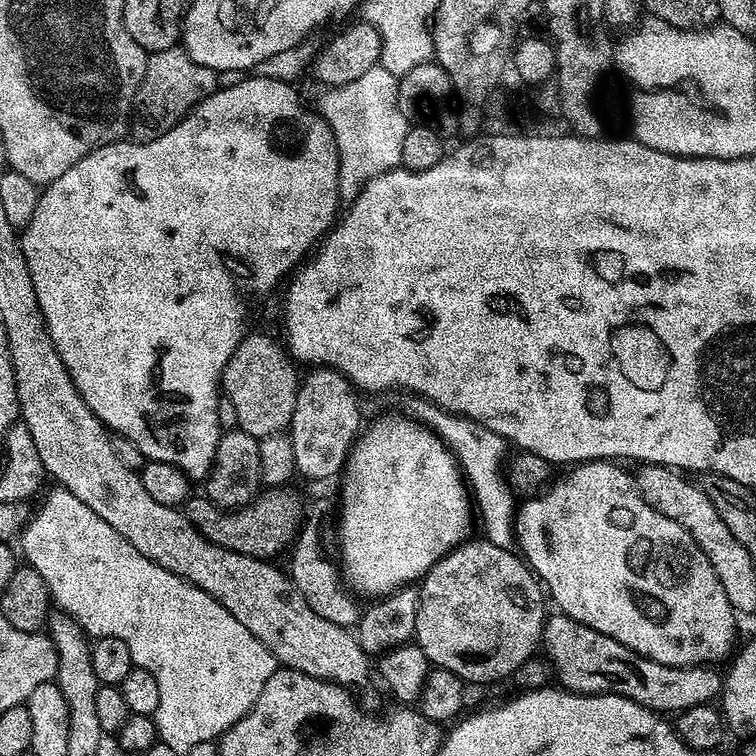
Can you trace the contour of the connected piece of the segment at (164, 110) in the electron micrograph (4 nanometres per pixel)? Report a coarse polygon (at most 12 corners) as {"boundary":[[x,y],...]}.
{"boundary":[[183,47],[151,53],[134,105],[152,138],[216,91]]}

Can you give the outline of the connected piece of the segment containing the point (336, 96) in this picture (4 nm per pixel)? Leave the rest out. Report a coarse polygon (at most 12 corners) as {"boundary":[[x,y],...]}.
{"boundary":[[371,68],[318,104],[355,200],[401,167],[410,121],[397,73]]}

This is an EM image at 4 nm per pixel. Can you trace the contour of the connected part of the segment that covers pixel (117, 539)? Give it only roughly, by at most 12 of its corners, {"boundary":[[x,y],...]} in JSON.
{"boundary":[[52,486],[18,537],[51,603],[154,674],[159,743],[216,740],[274,654]]}

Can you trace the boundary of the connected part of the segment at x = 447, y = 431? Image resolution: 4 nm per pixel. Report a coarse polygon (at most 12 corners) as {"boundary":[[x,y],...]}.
{"boundary":[[420,402],[414,412],[456,457],[477,509],[518,511],[506,441],[479,420]]}

